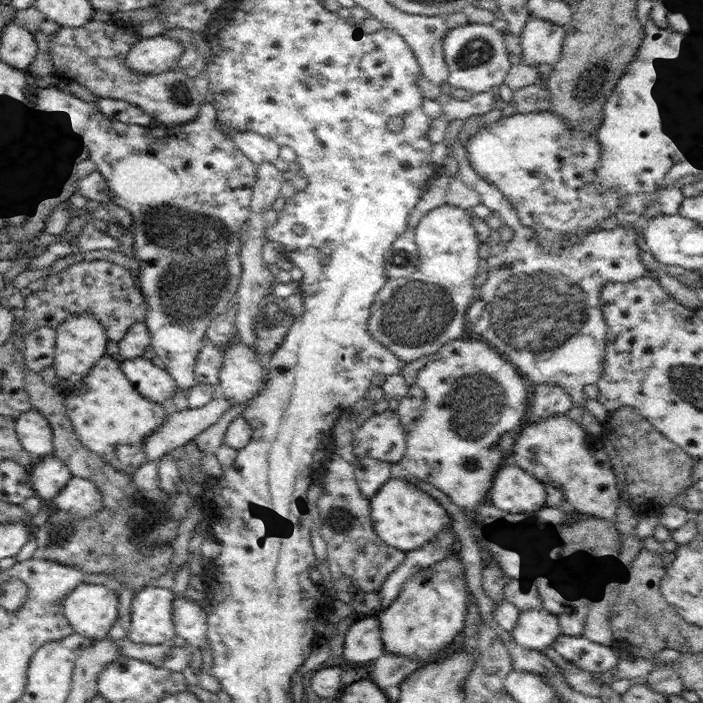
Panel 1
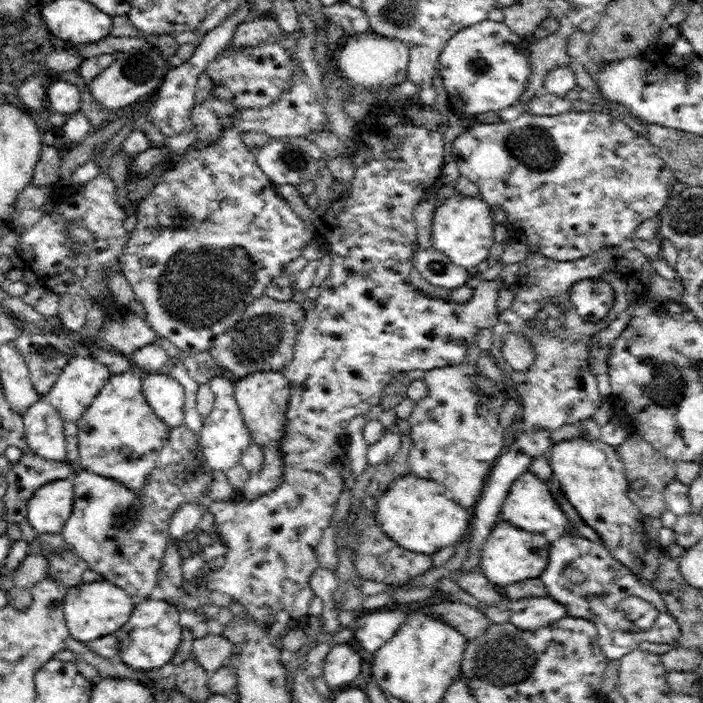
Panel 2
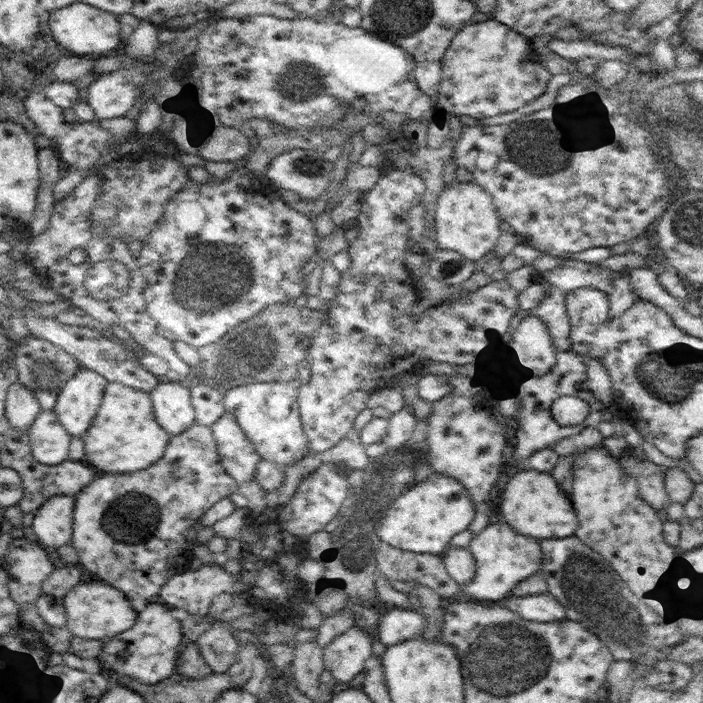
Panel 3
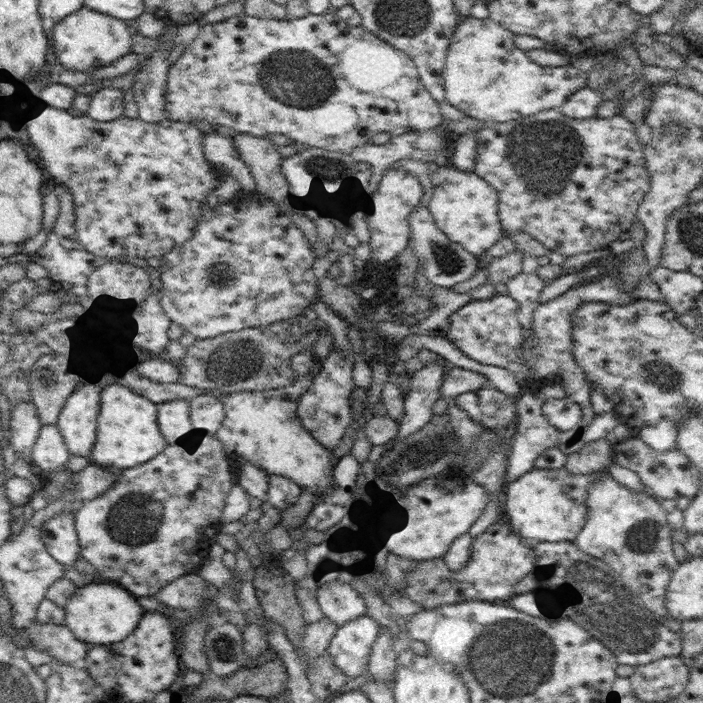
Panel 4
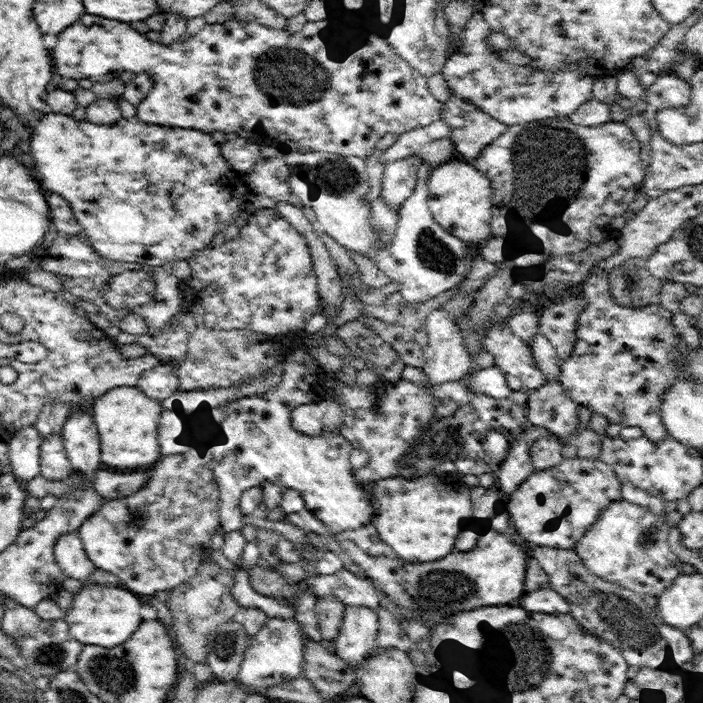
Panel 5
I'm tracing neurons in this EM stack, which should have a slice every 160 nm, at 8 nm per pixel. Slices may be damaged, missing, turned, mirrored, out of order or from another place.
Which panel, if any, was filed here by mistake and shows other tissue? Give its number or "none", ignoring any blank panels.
none

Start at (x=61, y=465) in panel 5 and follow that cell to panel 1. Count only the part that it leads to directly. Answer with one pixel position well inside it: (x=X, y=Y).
(x=34, y=433)

